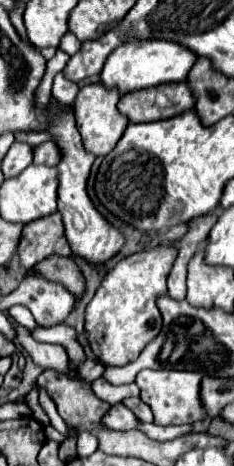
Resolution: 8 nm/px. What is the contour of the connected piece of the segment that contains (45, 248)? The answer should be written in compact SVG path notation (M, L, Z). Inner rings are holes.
M60 212L28 222L22 230L18 246L20 262L26 268L34 268L50 254L62 254L62 256L70 254L70 244L66 242L64 236L64 224Z

